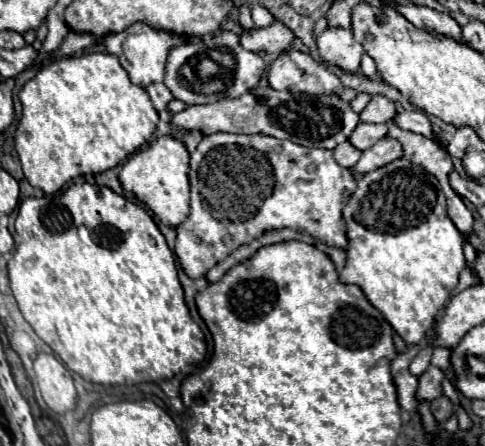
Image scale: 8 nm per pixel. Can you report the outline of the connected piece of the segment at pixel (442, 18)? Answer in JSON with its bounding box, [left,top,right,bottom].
[394,5,462,43]

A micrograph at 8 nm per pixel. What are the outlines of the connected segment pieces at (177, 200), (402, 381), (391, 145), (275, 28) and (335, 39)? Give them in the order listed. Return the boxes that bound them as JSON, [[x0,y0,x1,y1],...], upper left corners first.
[[120,137,190,227],[390,345,420,411],[354,137,402,175],[240,21,294,53],[316,29,364,73]]

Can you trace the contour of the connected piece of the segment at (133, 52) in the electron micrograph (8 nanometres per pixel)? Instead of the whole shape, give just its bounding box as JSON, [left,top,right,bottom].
[104,23,178,87]

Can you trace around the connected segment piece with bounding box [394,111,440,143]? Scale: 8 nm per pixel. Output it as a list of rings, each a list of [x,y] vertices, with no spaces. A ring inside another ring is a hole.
[[[400,111],[396,115],[394,123],[400,129],[406,129],[406,131],[412,131],[412,133],[418,133],[418,135],[424,135],[424,137],[440,143],[440,137],[436,135],[436,127],[428,119],[428,115],[422,113],[422,111]]]

